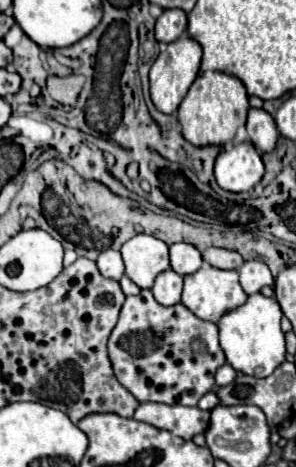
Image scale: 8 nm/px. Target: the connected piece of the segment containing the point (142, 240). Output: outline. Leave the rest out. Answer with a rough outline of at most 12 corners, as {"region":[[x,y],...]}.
{"region":[[136,235],[120,249],[126,275],[150,289],[170,269],[168,245]]}

